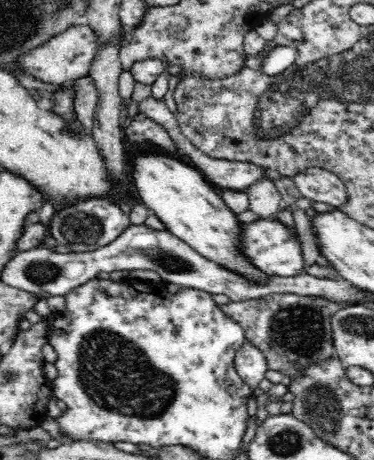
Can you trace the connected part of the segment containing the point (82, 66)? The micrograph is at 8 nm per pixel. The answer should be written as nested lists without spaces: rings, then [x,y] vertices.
[[[79,25],[69,29],[50,43],[23,55],[17,64],[36,79],[51,85],[61,85],[65,81],[78,80],[88,76],[91,60],[97,53],[97,38],[87,25]]]

